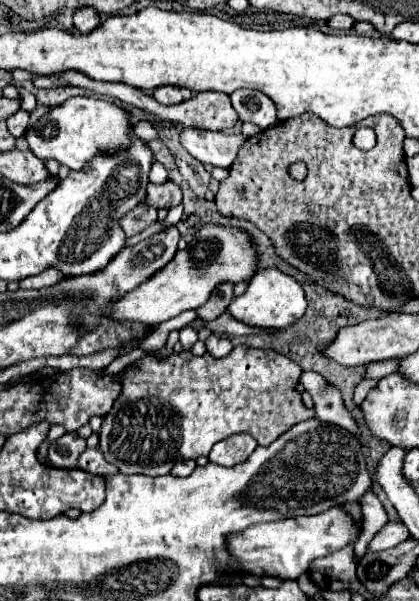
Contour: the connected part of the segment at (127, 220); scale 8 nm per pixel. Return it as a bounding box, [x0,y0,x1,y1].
[120,203,156,237]

